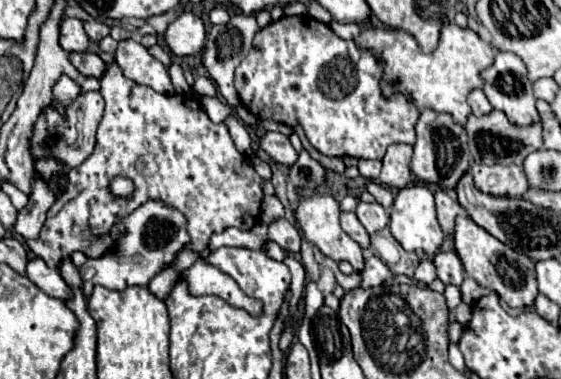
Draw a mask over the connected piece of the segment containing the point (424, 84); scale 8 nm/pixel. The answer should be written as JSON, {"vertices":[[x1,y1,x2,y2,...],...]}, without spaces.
{"vertices":[[446,24,442,28,438,48,432,54,424,54,412,34,394,28,362,28,356,44,360,48,372,48,382,60,384,76,380,84,384,96,402,92,416,104,418,110,432,108,436,112,448,112,458,124,464,124,470,114,470,106,466,104,468,92,482,88,480,74,496,58,496,50,488,42,484,42,474,30,460,28,458,24]]}

